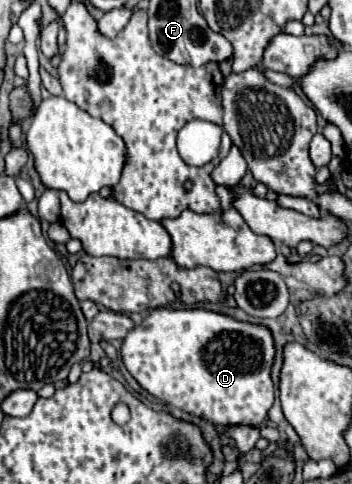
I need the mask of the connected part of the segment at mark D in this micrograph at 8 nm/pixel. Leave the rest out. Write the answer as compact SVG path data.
M157 308L125 336L121 356L129 374L157 400L173 404L197 416L203 414L207 420L219 426L259 426L261 422L265 422L267 412L273 404L273 384L269 370L273 364L275 348L273 336L265 326L239 322L231 316L209 310Z

